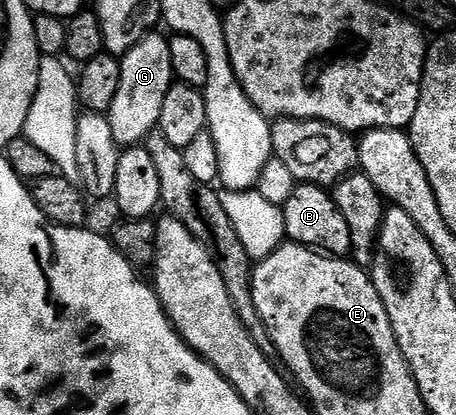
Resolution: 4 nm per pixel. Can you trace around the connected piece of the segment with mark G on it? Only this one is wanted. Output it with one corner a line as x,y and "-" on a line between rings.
156,34
144,35
142,41
138,41
138,45
134,45
120,59
118,93
114,93
114,101
106,114
114,141
121,149
143,144
159,128
162,101
166,101
166,93
174,82
168,39

